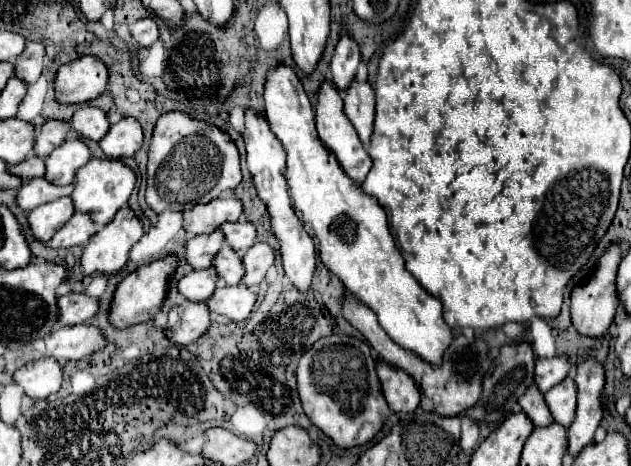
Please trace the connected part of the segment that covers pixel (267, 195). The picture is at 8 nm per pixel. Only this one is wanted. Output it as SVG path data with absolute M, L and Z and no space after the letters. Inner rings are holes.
M254 109L244 111L244 135L242 137L244 137L246 153L248 153L248 169L254 177L254 185L258 189L260 199L266 201L266 205L268 205L272 233L280 239L280 257L282 257L284 273L300 293L308 293L312 289L318 255L316 255L314 239L308 235L308 231L304 229L304 223L298 219L296 211L292 209L288 185L284 179L284 163L286 163L284 147L278 141L278 137L272 133L266 117L262 117L260 113L254 113Z

